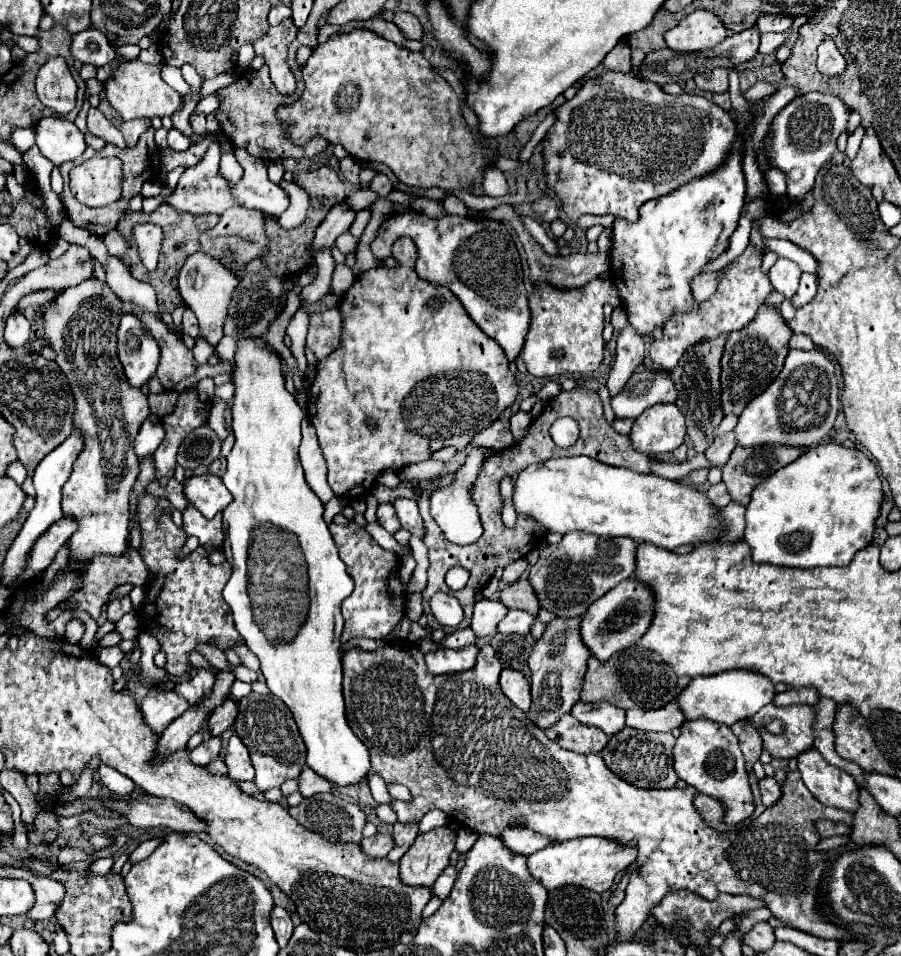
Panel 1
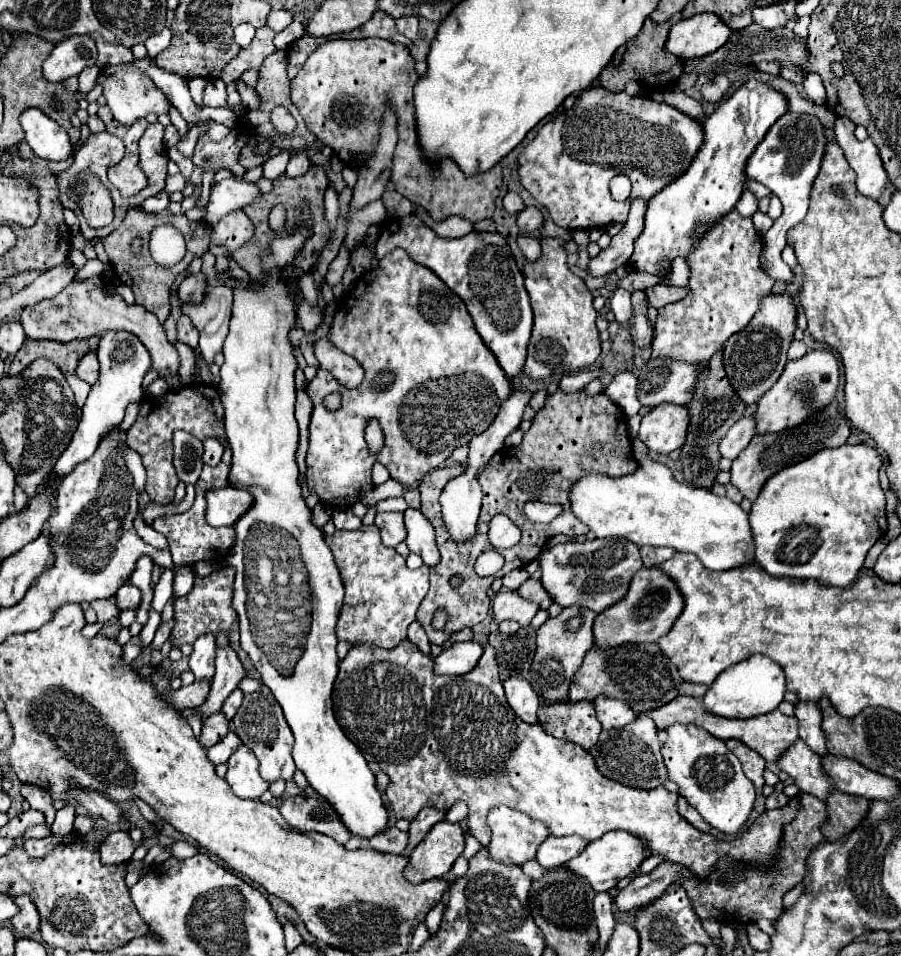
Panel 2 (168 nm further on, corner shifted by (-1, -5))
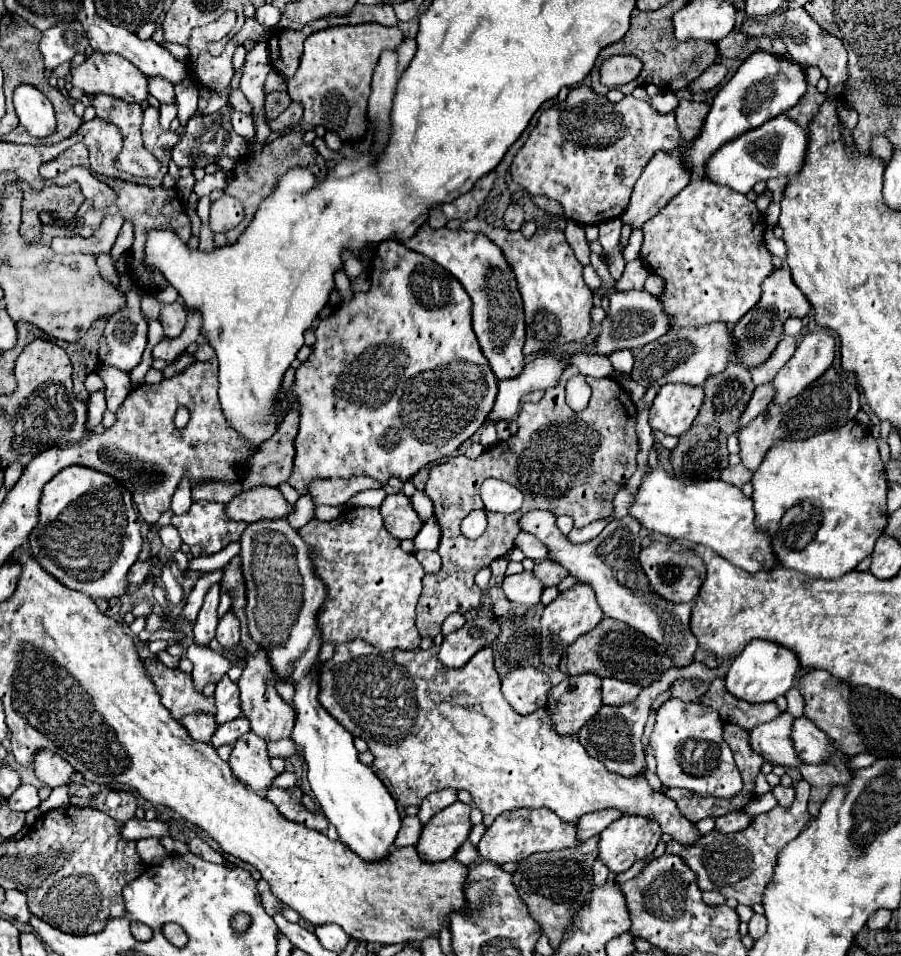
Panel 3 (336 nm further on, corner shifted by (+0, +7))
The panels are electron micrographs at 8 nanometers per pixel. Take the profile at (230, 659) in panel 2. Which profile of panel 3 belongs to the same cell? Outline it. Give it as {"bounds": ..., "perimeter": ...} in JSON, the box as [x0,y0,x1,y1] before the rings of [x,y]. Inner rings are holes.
{"bounds":[217,609,239,649],"perimeter":[[[229,609],[221,619],[219,619],[219,625],[217,625],[217,641],[225,647],[225,649],[231,649],[235,647],[235,643],[239,643],[239,619],[235,617],[235,613]]]}

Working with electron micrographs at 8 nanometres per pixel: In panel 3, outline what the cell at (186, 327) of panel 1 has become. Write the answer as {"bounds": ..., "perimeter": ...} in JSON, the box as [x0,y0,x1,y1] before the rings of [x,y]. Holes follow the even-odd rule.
{"bounds":[159,301,187,337],"perimeter":[[[175,301],[171,305],[161,305],[159,321],[167,337],[177,337],[185,327],[185,319],[187,319],[187,311],[183,309],[181,301]]]}

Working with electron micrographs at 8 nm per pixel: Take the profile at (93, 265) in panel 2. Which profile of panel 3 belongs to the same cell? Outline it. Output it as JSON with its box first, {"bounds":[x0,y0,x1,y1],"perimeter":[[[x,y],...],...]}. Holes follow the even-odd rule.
{"bounds":[109,221,133,265],"perimeter":[[[125,221],[116,239],[116,242],[109,253],[114,265],[117,263],[119,258],[131,248],[133,241],[133,225],[130,221]]]}

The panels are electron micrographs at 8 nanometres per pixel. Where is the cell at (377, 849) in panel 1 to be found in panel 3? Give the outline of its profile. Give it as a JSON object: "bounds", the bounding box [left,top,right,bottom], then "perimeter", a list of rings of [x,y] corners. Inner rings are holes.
{"bounds":[395,817,421,847],"perimeter":[[[405,817],[403,819],[403,825],[401,825],[401,831],[395,839],[395,847],[407,847],[407,845],[417,845],[419,841],[419,835],[421,835],[421,821],[419,817]]]}

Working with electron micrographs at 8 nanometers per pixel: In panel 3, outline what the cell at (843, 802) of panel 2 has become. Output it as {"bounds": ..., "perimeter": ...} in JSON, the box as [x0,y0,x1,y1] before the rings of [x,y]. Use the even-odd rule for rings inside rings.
{"bounds":[797,753,851,817],"perimeter":[[[835,753],[835,755],[831,755],[827,761],[823,761],[819,765],[803,763],[797,769],[799,769],[801,777],[811,785],[809,813],[813,817],[819,813],[819,807],[823,805],[831,785],[845,785],[845,783],[851,781],[851,771],[847,769],[843,753]]]}

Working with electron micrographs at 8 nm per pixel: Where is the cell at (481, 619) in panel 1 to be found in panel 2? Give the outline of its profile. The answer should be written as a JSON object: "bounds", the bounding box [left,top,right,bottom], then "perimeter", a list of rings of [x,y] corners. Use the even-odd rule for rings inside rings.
{"bounds":[492,591,538,627],"perimeter":[[[500,591],[492,599],[492,617],[496,623],[512,619],[522,627],[528,627],[536,611],[538,611],[538,605],[522,599],[516,591]]]}

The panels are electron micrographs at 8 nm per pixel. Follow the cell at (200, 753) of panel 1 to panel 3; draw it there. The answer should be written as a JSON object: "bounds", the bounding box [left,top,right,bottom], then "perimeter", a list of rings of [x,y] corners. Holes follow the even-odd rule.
{"bounds":[213,717,251,747],"perimeter":[[[237,717],[229,723],[223,723],[217,727],[217,731],[213,733],[213,747],[221,747],[221,745],[233,745],[241,735],[249,733],[251,731],[251,725],[247,721],[247,717]]]}

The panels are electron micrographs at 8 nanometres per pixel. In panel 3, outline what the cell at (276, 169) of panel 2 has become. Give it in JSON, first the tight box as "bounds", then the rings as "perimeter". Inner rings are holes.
{"bounds":[241,41,271,141],"perimeter":[[[261,41],[257,43],[251,51],[247,51],[245,65],[243,65],[243,75],[241,75],[241,91],[253,105],[253,117],[255,117],[255,127],[257,127],[257,141],[263,141],[269,135],[269,127],[265,123],[265,93],[263,93],[263,83],[267,79],[267,73],[271,71],[269,63],[269,49]]]}

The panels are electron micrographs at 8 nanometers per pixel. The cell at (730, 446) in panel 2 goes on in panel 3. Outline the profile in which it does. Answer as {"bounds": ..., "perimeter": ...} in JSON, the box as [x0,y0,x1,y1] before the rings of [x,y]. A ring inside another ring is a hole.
{"bounds":[741,383,775,427],"perimeter":[[[765,383],[765,385],[759,385],[741,417],[741,427],[745,427],[753,417],[757,417],[759,413],[763,413],[767,409],[767,405],[773,401],[773,395],[775,395],[775,387],[773,383]]]}

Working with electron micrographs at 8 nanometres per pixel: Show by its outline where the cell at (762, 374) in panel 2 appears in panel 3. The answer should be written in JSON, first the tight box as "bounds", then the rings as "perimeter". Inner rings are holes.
{"bounds":[735,265,811,367],"perimeter":[[[783,265],[781,269],[775,269],[763,281],[763,295],[761,295],[759,303],[735,325],[735,339],[739,341],[739,357],[737,357],[737,361],[741,361],[747,367],[757,367],[763,361],[767,361],[769,355],[773,353],[773,349],[777,347],[777,343],[783,337],[785,319],[789,319],[789,317],[803,319],[805,315],[809,315],[809,311],[811,311],[811,303],[801,293],[801,289],[795,287],[793,277],[789,273],[789,267]]]}

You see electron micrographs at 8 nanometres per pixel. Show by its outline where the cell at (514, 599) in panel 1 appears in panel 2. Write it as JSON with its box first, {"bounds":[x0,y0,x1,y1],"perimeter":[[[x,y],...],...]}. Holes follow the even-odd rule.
{"bounds":[518,579,552,609],"perimeter":[[[528,579],[526,583],[522,583],[518,587],[518,595],[528,599],[528,601],[534,601],[540,605],[540,609],[548,609],[552,605],[552,599],[548,597],[548,593],[544,593],[542,585],[540,585],[540,579]]]}

